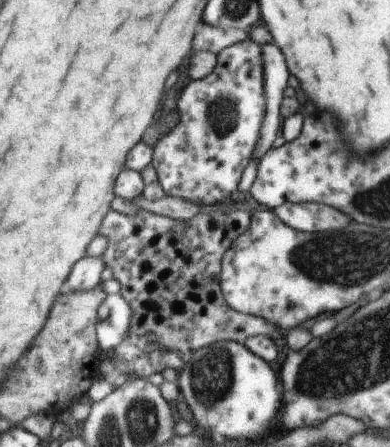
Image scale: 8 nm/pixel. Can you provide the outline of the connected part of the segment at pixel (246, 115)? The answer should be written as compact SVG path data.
M248 38L225 47L216 54L216 68L212 74L199 80L190 80L175 99L179 115L177 125L158 139L153 147L150 167L155 169L159 185L167 197L177 197L184 202L205 207L216 206L215 201L224 201L237 189L239 175L251 160L260 140L259 123L267 113L264 103L263 57L258 39Z

